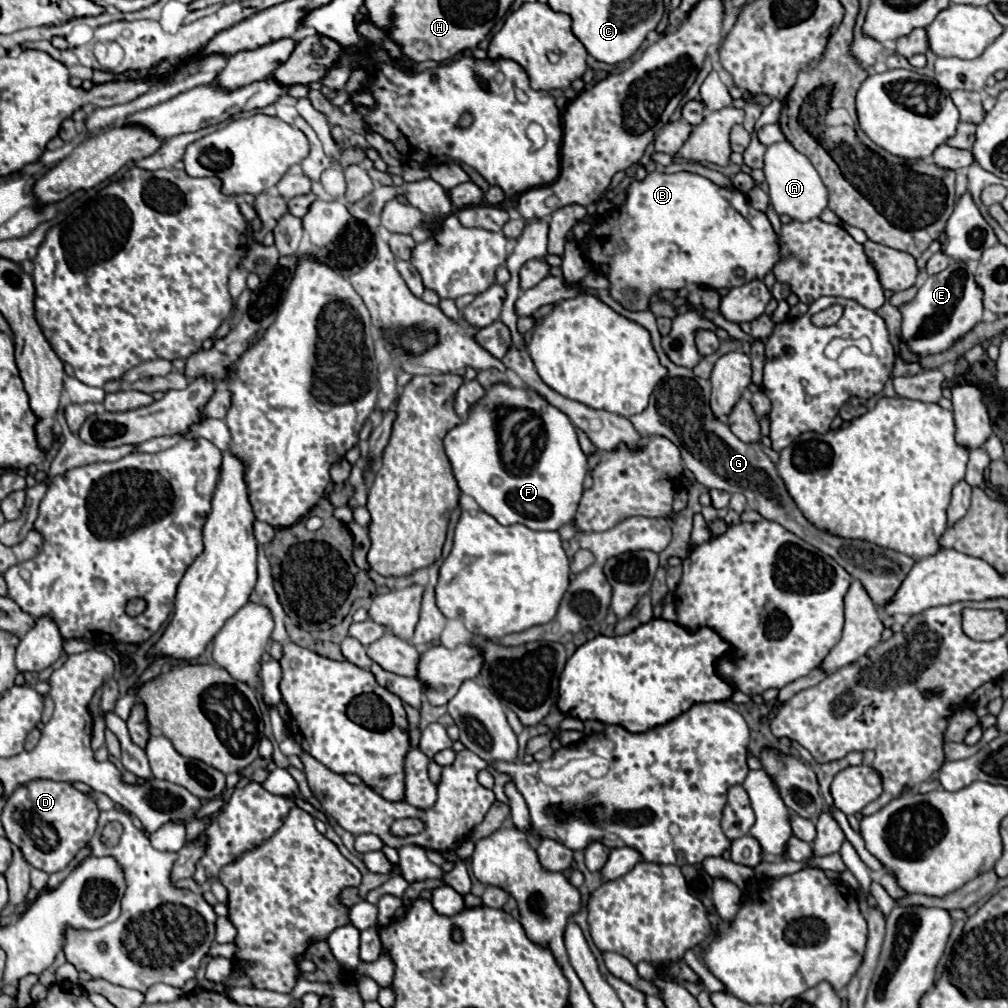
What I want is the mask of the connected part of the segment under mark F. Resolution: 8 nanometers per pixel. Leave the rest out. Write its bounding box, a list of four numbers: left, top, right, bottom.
[444,383,586,531]

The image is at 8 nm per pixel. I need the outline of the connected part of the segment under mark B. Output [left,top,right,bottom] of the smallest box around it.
[584,171,780,311]

